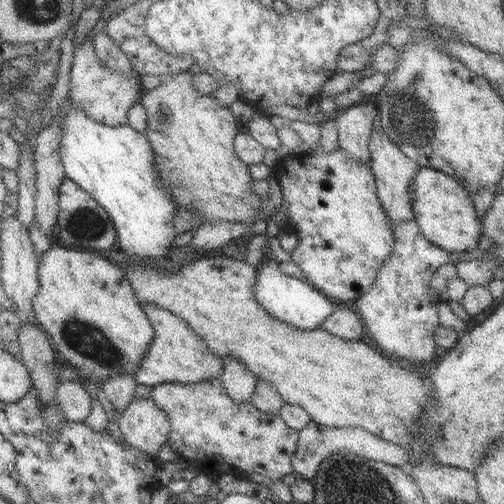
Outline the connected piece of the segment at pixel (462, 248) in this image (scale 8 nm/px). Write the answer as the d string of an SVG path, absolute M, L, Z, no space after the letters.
M419 167L412 184L412 204L415 221L422 234L435 246L448 253L475 252L483 235L483 222L479 217L472 194L453 176L435 168Z

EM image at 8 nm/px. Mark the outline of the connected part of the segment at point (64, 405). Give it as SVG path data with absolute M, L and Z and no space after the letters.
M62 380L55 390L59 409L68 421L84 422L92 406L92 396L82 384Z

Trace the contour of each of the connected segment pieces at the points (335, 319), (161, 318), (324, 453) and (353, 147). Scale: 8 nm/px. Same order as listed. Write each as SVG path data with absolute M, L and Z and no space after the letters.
M333 301L333 303L334 310L319 327L344 340L360 341L365 324L353 304L348 301Z
M142 303L154 329L154 338L136 370L135 381L144 386L156 386L162 383L197 383L203 380L218 379L225 359L217 357L208 348L205 340L181 317L154 303Z
M310 421L299 431L297 450L292 456L291 464L297 476L313 480L324 459L332 456L332 454L344 454L344 452L352 452L352 454L384 462L397 468L408 469L410 466L410 454L408 454L408 449L402 448L402 446L384 441L363 428L350 426L346 428L330 428L314 421Z
M360 104L336 114L339 130L339 146L363 163L371 162L369 142L373 133L374 120L379 116L374 104Z

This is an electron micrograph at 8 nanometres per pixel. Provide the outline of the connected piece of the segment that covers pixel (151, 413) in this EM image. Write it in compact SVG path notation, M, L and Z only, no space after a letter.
M150 397L133 398L119 416L119 427L126 443L142 450L148 456L157 457L161 446L170 438L170 421L166 413Z

